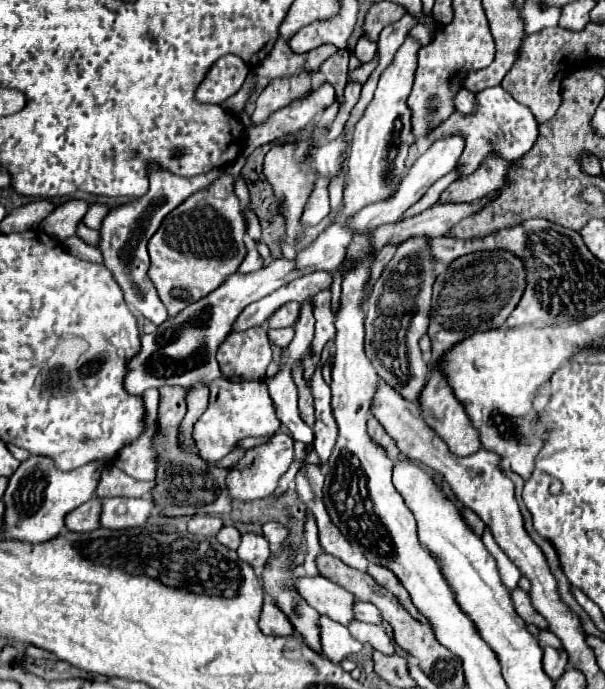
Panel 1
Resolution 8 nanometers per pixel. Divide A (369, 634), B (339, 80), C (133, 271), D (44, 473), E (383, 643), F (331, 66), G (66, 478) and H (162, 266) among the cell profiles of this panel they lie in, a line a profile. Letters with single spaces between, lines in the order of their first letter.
A E
B F
C
D G
H

